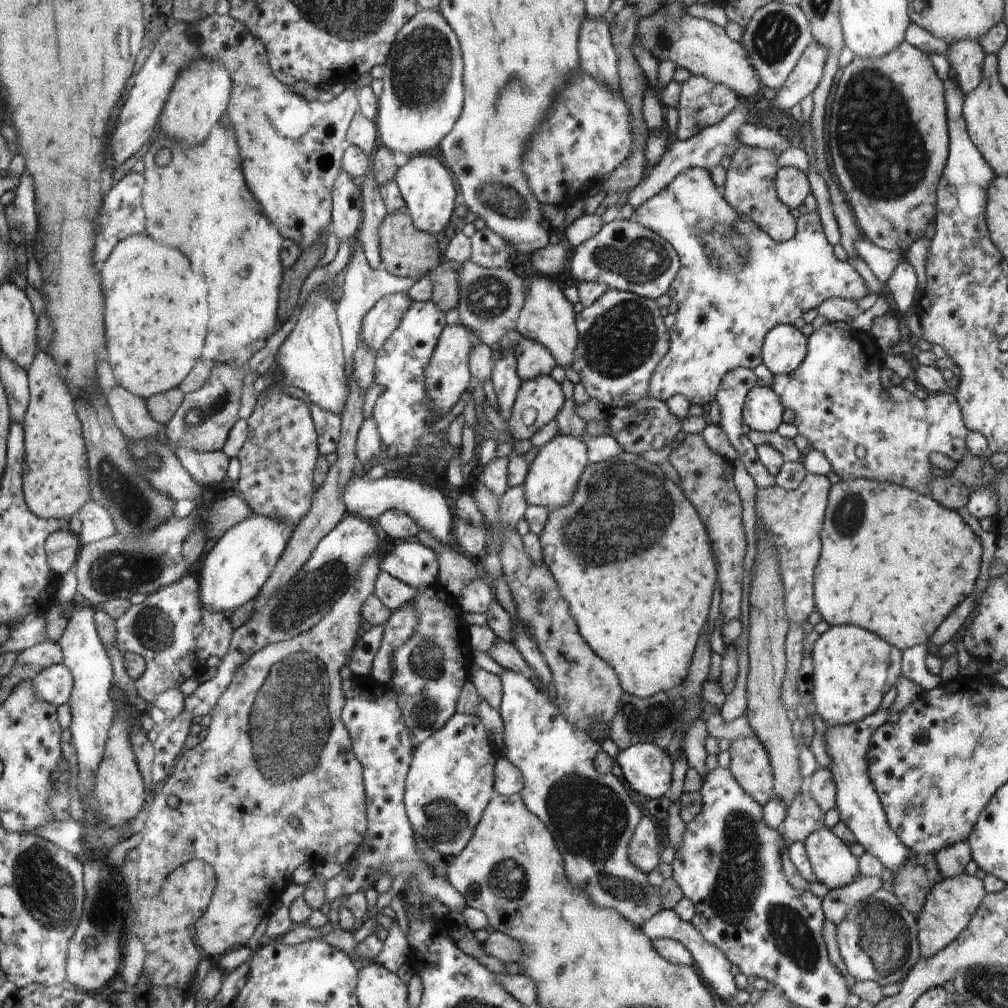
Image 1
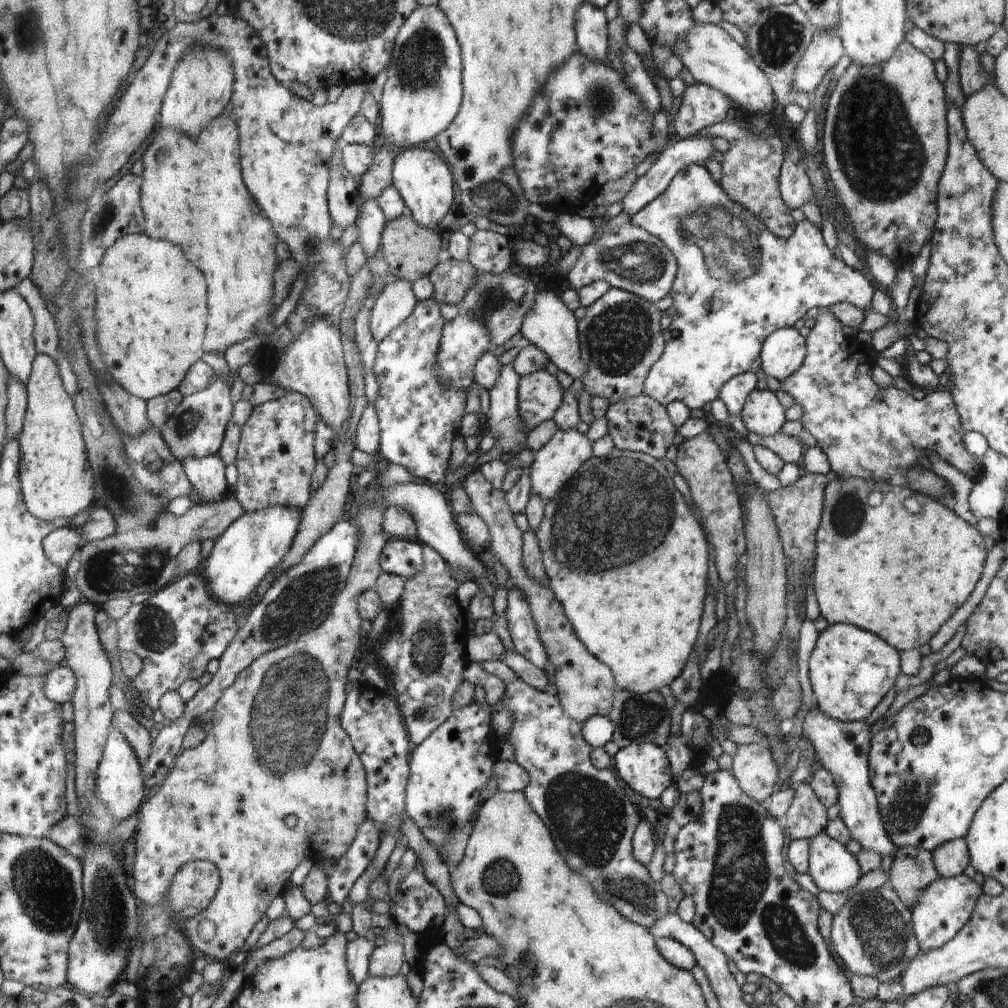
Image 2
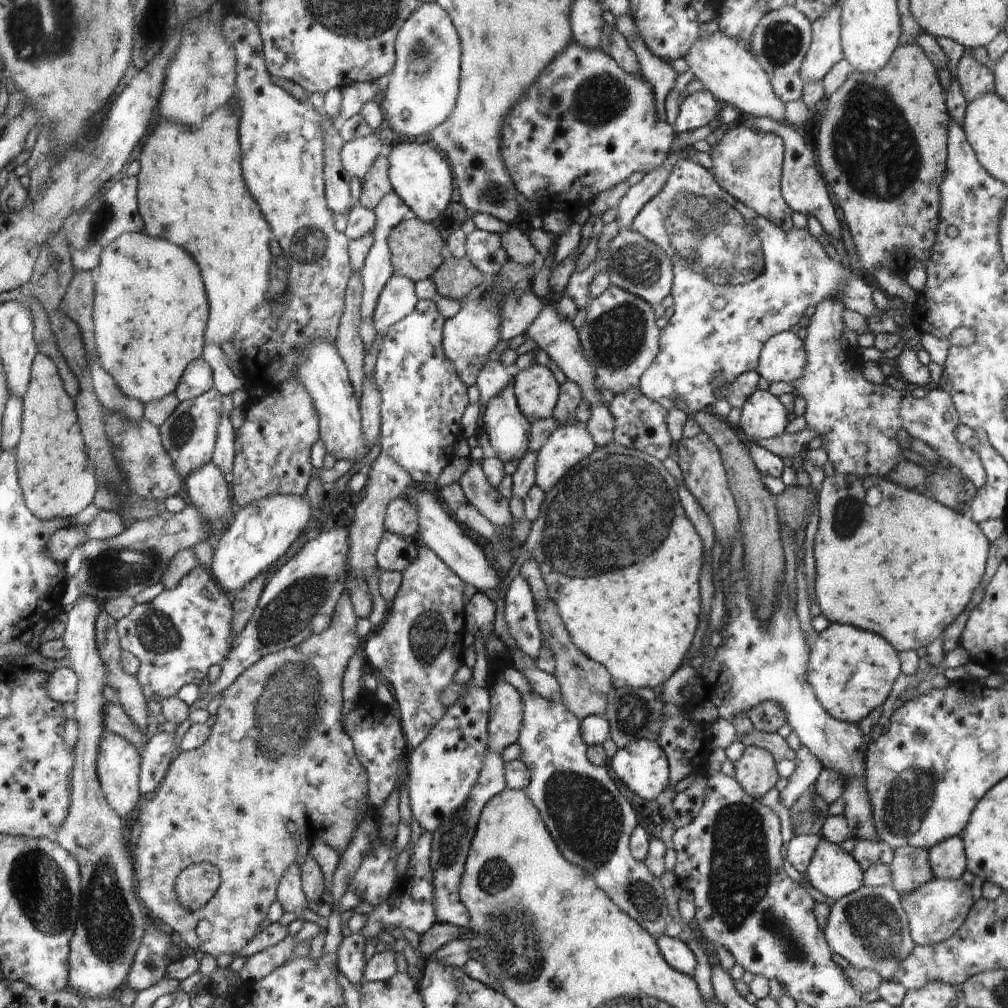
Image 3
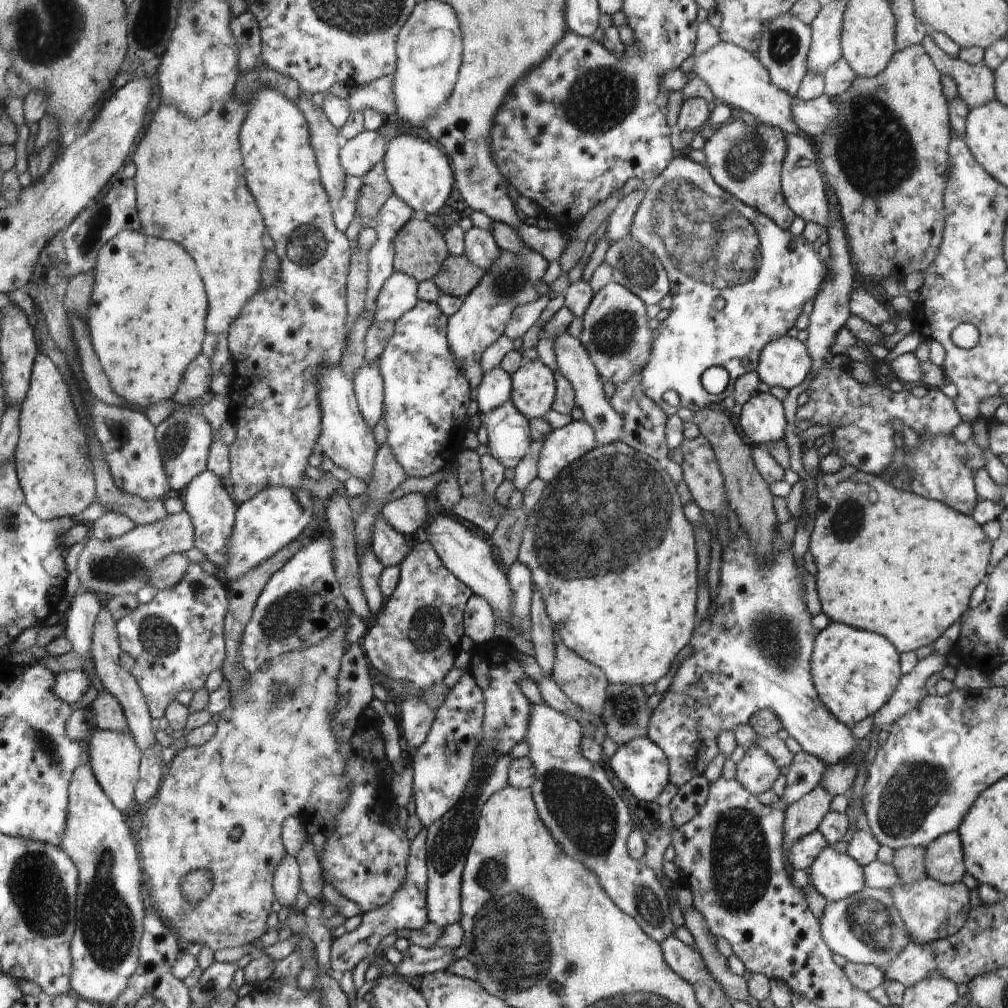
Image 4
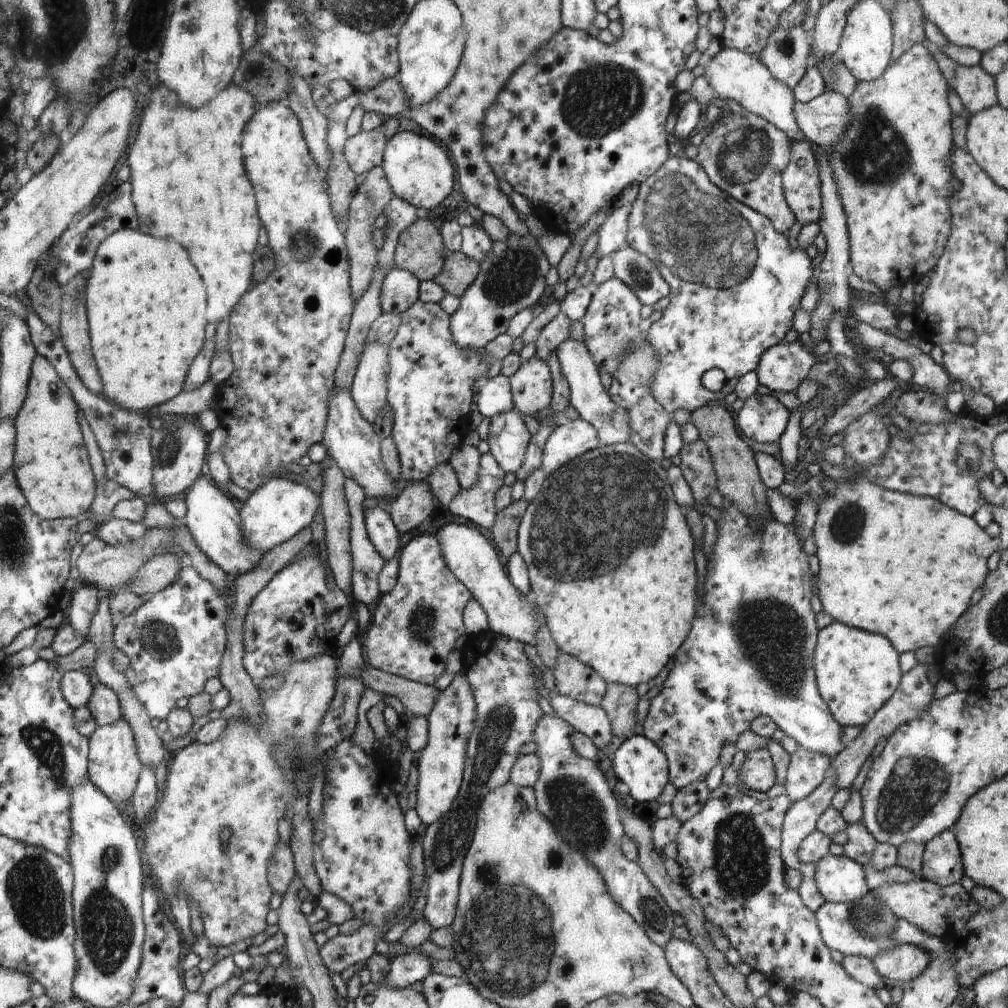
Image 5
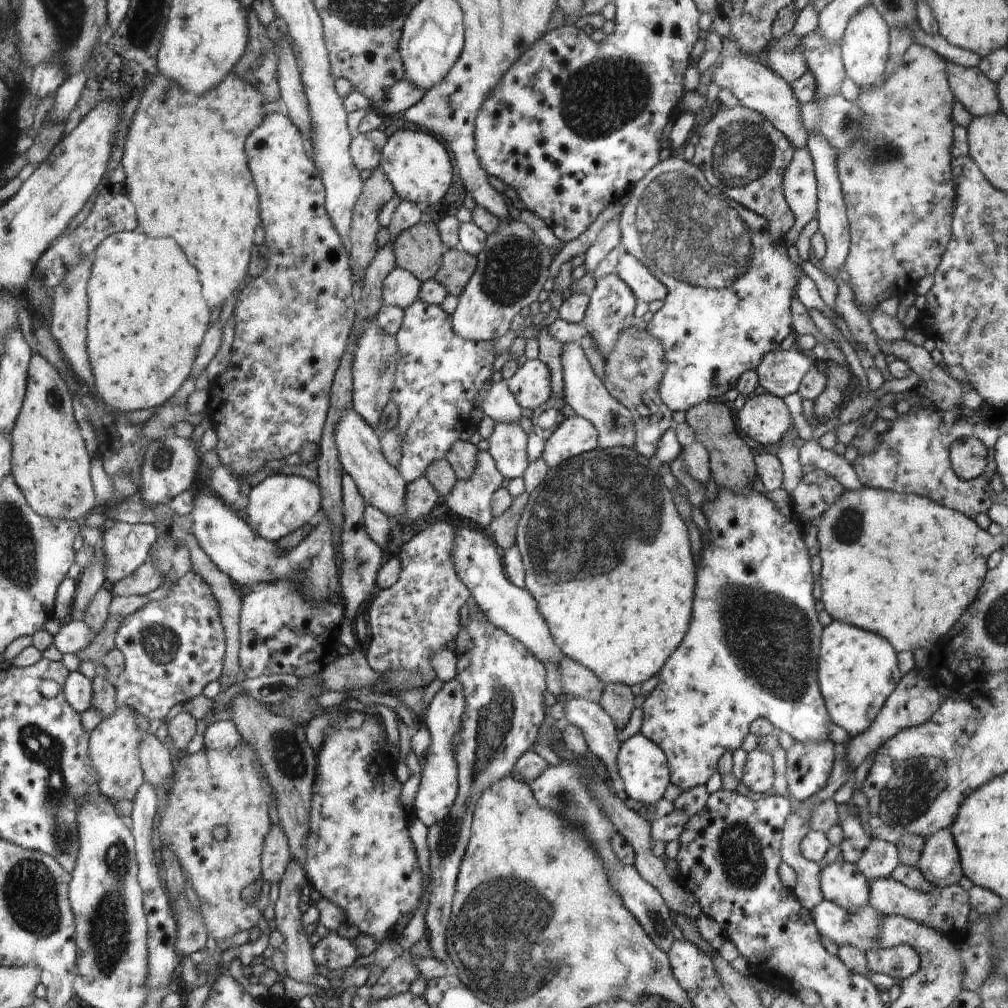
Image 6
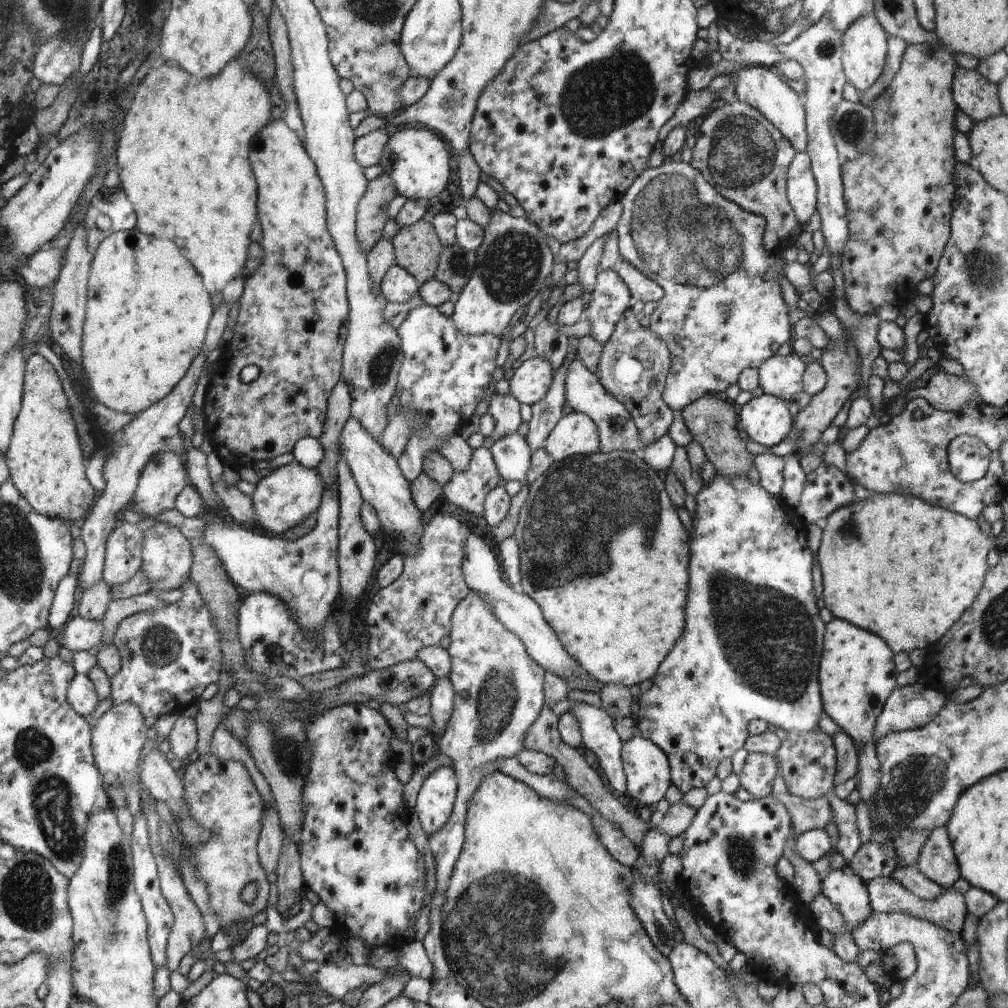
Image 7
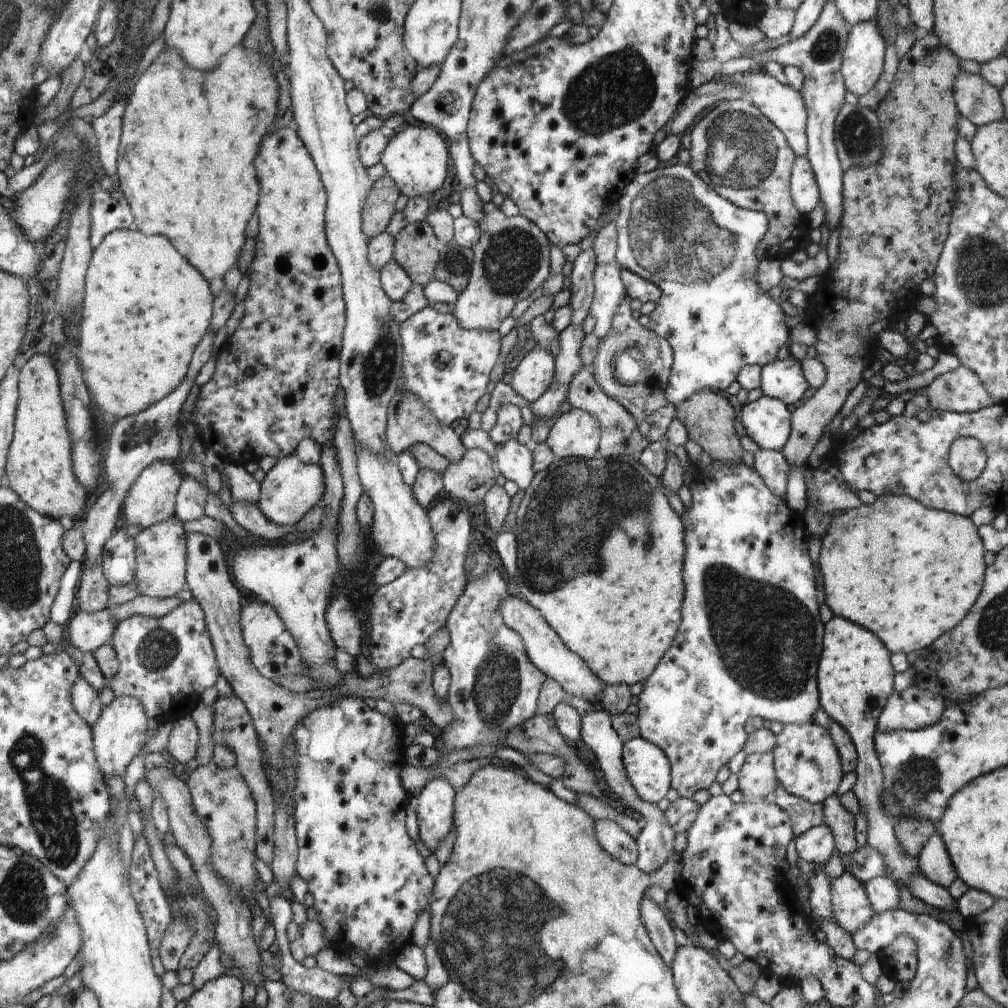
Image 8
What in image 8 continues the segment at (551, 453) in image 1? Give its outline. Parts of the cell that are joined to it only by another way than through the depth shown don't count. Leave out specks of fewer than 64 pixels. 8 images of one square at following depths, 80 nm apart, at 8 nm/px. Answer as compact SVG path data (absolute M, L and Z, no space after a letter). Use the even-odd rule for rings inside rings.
M576 407L559 415L556 416L555 423L544 441L556 458L598 457L602 428L596 417Z

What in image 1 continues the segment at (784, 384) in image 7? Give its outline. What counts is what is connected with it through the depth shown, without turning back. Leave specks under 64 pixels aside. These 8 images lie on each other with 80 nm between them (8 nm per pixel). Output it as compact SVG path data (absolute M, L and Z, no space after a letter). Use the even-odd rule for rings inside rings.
M779 324L763 341L763 363L773 375L785 375L802 366L806 355L806 338L794 325Z

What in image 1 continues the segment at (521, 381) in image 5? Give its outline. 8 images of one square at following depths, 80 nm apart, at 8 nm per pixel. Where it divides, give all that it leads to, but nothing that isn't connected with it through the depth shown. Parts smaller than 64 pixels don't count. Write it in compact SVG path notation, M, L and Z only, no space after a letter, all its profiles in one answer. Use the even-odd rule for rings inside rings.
M552 376L522 381L508 418L510 440L531 439L551 423L563 408L562 386L554 382Z

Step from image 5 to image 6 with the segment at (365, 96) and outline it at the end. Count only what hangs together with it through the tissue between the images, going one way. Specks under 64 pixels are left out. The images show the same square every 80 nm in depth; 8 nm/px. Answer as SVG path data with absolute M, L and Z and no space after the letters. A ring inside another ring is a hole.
M404 78L392 86L380 110L382 110L382 114L404 112L419 103L424 96L426 96L426 92L423 88Z

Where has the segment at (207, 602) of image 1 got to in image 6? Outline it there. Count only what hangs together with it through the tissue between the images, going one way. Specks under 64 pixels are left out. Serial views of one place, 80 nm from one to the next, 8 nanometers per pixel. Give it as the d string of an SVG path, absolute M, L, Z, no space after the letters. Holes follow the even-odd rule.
M277 472L251 488L244 515L254 532L266 540L276 542L303 524L309 523L320 508L323 508L322 490L318 482L301 475Z

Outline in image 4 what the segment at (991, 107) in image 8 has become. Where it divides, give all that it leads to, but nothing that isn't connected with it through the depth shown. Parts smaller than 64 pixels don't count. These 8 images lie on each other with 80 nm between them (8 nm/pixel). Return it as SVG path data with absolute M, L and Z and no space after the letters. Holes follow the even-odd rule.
M927 34L922 42L941 75L949 76L957 86L957 94L970 109L996 100L994 73L983 63L970 64L948 56Z

